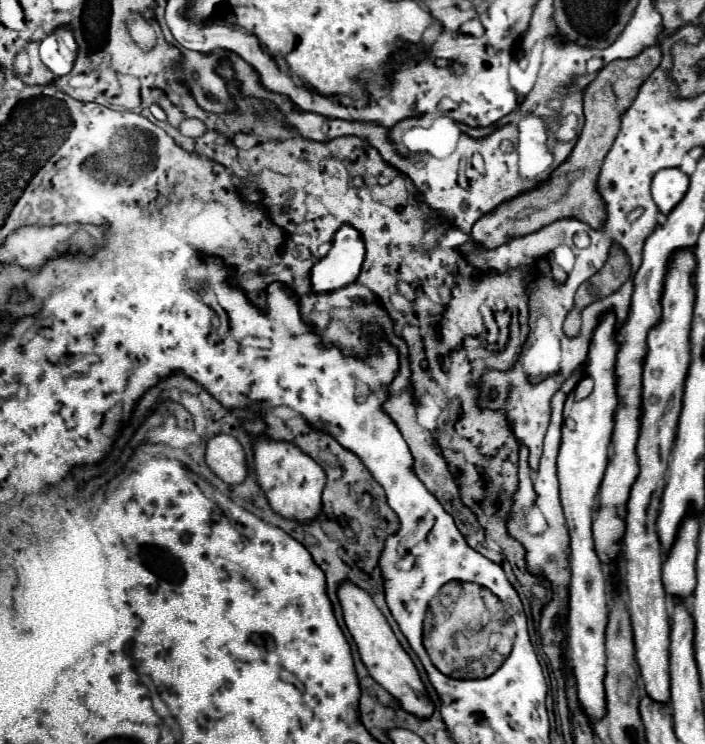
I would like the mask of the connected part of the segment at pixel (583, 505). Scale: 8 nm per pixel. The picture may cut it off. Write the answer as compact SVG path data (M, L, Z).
M605 314L593 332L589 348L587 374L595 380L593 392L577 400L569 396L563 412L563 436L557 456L557 476L561 486L561 504L571 534L571 586L569 586L569 614L567 614L567 650L569 666L577 680L579 706L591 720L599 722L605 716L605 624L609 614L609 578L595 552L591 522L597 506L597 492L603 472L609 462L609 444L613 432L613 414L617 408L615 390L615 360L619 344L615 340L615 316Z

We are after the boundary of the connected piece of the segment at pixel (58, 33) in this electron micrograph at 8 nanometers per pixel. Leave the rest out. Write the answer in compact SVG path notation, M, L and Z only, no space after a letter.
M59 26L41 40L39 54L41 54L43 64L51 72L55 72L57 76L65 76L73 68L77 50L79 50L79 46L75 42L73 30L69 26Z

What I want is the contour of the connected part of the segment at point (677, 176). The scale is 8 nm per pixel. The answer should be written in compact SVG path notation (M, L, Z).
M679 168L659 170L651 182L653 202L663 214L669 214L681 202L687 188L689 188L689 176L683 174Z

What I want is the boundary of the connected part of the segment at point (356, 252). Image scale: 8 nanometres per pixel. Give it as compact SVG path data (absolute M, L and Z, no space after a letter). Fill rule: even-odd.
M343 224L333 240L333 246L325 258L321 258L311 270L311 284L315 292L333 292L355 282L365 260L365 244L361 234Z

